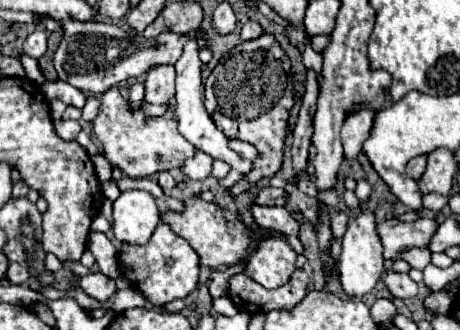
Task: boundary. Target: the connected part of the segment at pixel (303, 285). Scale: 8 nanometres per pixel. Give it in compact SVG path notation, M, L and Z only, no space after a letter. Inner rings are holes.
M295 269L291 279L277 289L265 289L263 285L251 281L247 275L237 273L229 279L227 295L239 311L247 313L261 313L261 311L267 313L273 309L289 311L307 295L307 283L309 277L303 269Z

